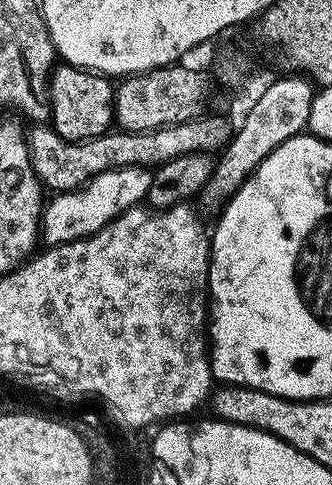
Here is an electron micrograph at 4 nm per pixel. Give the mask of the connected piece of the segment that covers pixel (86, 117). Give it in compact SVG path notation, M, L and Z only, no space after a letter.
M61 63L51 71L46 85L46 99L51 107L51 127L67 140L88 140L92 136L103 136L114 124L114 84L107 76L86 68L74 68L71 64Z

